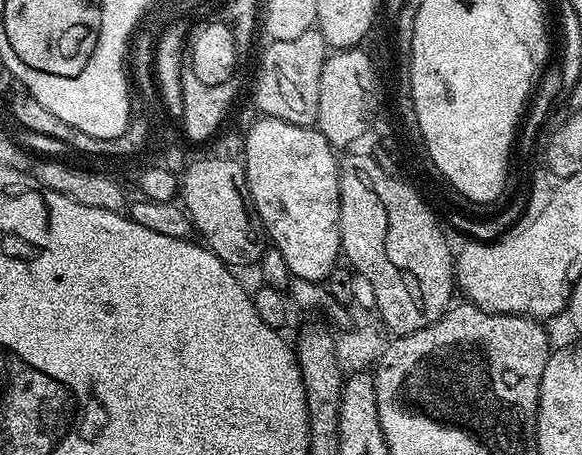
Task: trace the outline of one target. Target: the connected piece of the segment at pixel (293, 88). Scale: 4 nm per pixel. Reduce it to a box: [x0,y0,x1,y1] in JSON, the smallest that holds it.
[253,30,327,128]

